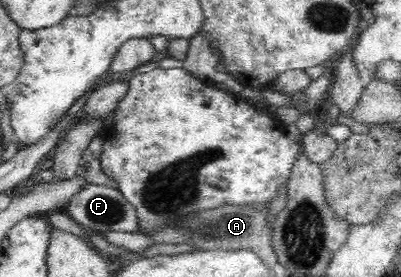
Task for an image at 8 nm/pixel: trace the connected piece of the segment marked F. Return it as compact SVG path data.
M88 184L66 205L66 213L80 226L98 233L138 231L137 210L120 190Z

